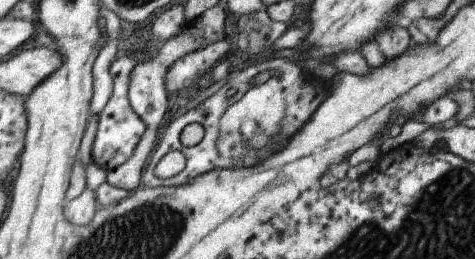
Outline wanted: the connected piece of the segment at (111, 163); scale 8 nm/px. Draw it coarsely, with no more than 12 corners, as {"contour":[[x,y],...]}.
{"contour":[[142,51],[109,64],[112,90],[93,162],[114,171],[135,152],[145,122],[129,102]]}

